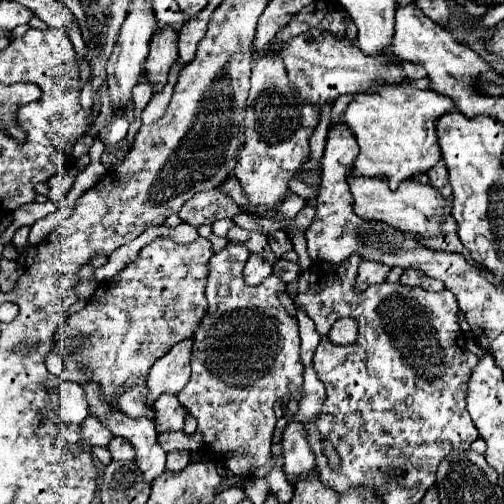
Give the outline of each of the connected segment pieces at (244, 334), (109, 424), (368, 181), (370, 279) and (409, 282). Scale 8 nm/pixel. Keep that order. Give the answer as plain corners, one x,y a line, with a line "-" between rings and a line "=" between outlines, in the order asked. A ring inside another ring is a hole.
227,243
225,249
221,249
215,257
211,257
209,261
209,279
207,279
207,301
209,301
209,309
207,309
207,315
205,319
201,321
201,325
197,327
195,335
193,335
193,351
191,351
191,379
189,383
177,393
181,405
185,405
189,409
189,413
197,419
197,431
203,435
203,447
209,455
213,455
213,461
221,463
225,469
229,469
233,475
239,475
239,477
251,477
257,467
265,465
267,459
271,457
271,439
273,439
273,429
275,429
275,403
291,393
297,393
301,383
303,383
303,365
301,365
301,359
299,359
299,331
297,331
297,319
289,315
289,311
283,307
279,295
281,293
287,293
287,283
281,281
279,277
271,275
267,277
261,285
257,287
251,287
251,285
245,285
245,277
243,277
243,267
249,259
249,249
241,243
=
87,379
81,383
83,391
85,391
85,399
87,399
87,407
89,407
89,413
95,415
115,437
123,437
127,439
133,449
135,449
135,463
137,467
141,469
145,481
153,483
163,471
165,471
165,451
163,447
157,443
157,431
155,431
155,425
153,425
153,419
147,419
147,417
137,417
137,419
131,419
127,417
125,413
121,413
119,409
111,407
105,399
103,399
103,391
101,391
101,385
95,385
95,381
=
349,177
349,189
355,199
353,209
359,217
385,221
387,225
391,225
395,229
401,229
405,233
407,231
417,233
421,237
441,233
441,221
435,219
437,209
443,207
443,217
451,213
451,203
435,187
423,185
415,179
405,179
399,183
399,187
395,191
391,191
387,187
385,177
=
363,261
359,265
359,273
357,273
357,281
355,281
355,291
365,291
373,283
383,283
387,273
389,273
387,265
381,265
381,263
375,263
375,261
=
405,269
401,279
399,279
399,283
407,285
407,287
417,287
417,285
423,283
423,279
425,279
425,275
421,271
417,271
417,269

